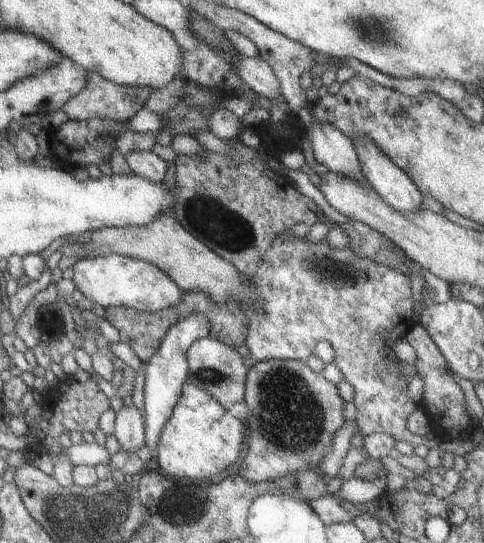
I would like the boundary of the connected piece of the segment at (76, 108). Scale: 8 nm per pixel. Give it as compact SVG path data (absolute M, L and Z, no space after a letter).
M85 73L87 75L87 85L83 87L81 93L77 93L75 97L71 97L61 111L69 117L70 120L92 120L95 118L103 118L113 121L129 122L136 113L143 109L143 105L147 102L150 95L154 92L153 87L137 87L137 85L117 85L113 81L109 81L98 73Z

